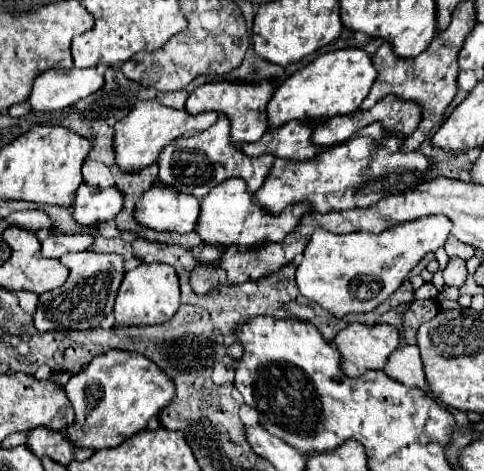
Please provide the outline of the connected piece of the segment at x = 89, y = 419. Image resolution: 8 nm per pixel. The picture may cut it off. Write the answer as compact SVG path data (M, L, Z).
M109 350L107 354L99 354L95 356L89 366L85 366L81 372L73 374L69 378L69 382L63 386L67 398L71 400L73 408L75 408L75 424L71 424L67 428L67 438L73 444L85 446L85 448L115 448L119 444L123 444L127 438L131 438L133 434L141 432L147 428L147 420L155 414L161 412L161 408L165 408L165 404L169 404L169 400L173 400L173 380L169 380L169 376L165 376L165 372L161 372L161 368L157 368L157 364L153 364L151 360L145 360L145 356L141 356L139 352L121 352L121 350Z

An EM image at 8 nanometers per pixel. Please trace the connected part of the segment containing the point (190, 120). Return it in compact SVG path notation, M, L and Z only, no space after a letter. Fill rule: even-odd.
M143 100L137 102L133 106L133 110L115 124L115 156L117 156L117 164L121 166L121 170L125 172L137 172L153 162L157 162L159 152L173 142L175 138L183 136L185 132L201 132L205 128L209 128L211 124L215 124L217 114L215 112L203 112L201 116L189 116L189 112L185 110L175 110L175 108L167 108L159 102L153 100Z

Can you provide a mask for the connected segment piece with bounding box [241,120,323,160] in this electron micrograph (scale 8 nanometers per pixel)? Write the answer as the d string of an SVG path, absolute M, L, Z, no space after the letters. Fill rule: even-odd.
M293 120L293 124L283 124L281 128L269 128L259 142L243 144L241 150L247 156L261 156L261 154L275 154L277 158L289 160L309 160L317 156L323 148L311 142L313 126Z

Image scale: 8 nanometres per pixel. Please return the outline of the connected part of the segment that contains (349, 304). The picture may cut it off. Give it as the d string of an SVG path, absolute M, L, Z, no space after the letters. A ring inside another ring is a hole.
M427 216L427 218L407 222L407 224L399 224L391 230L385 230L383 234L369 234L369 232L335 234L335 232L317 230L311 242L307 244L303 258L297 266L297 286L305 298L317 302L319 306L329 310L337 318L343 318L349 312L369 312L377 308L383 300L387 300L401 286L407 274L417 266L417 262L427 252L435 252L437 248L445 244L453 228L451 224L453 222L445 216Z

